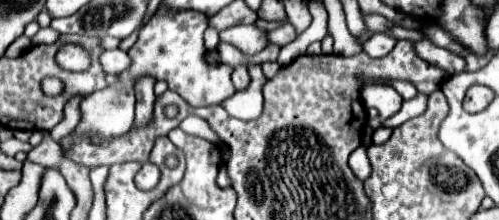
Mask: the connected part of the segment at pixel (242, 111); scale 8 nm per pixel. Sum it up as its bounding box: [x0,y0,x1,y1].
[223,65,265,121]

